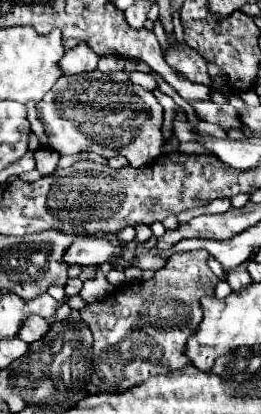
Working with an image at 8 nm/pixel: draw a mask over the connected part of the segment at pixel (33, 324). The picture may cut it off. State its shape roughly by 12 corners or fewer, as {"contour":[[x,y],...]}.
{"contour":[[33,316],[21,328],[19,338],[37,342],[49,332],[51,322]]}

